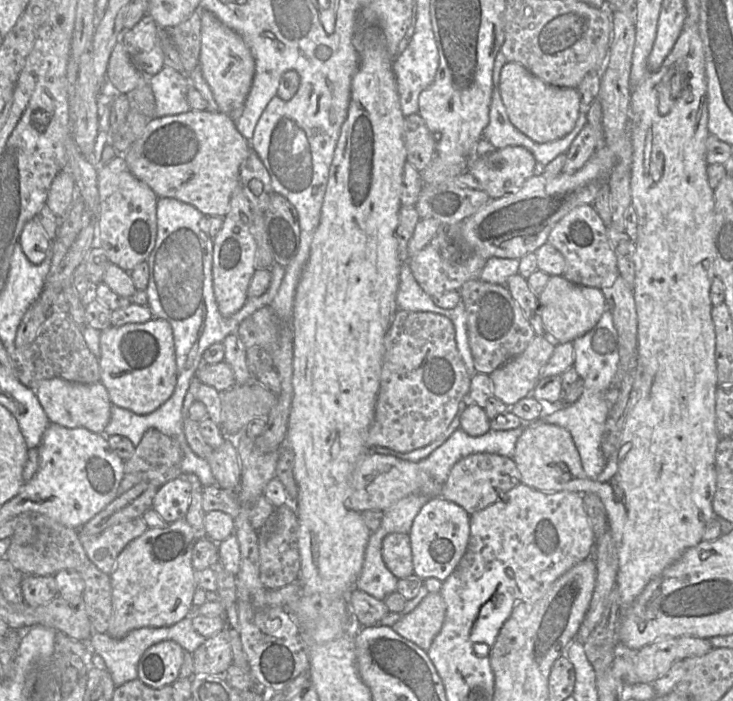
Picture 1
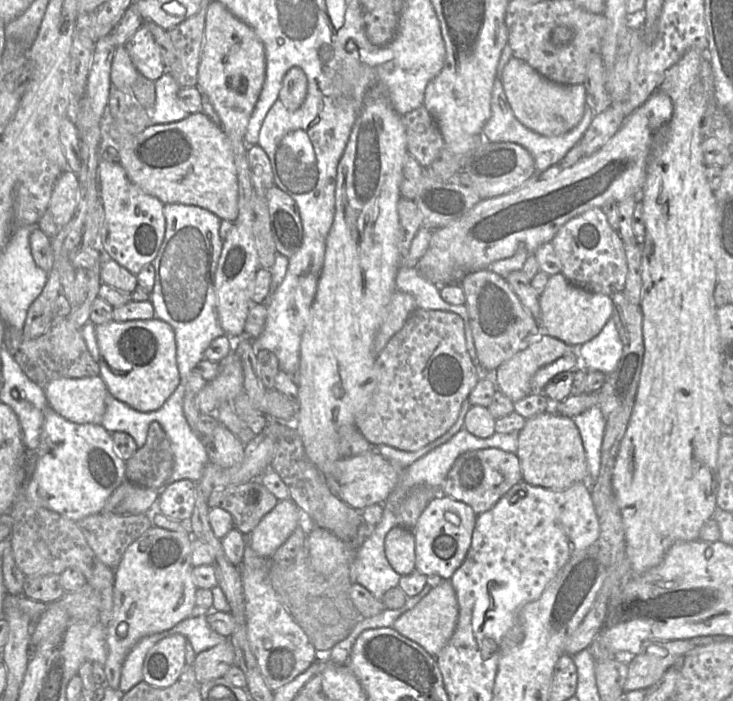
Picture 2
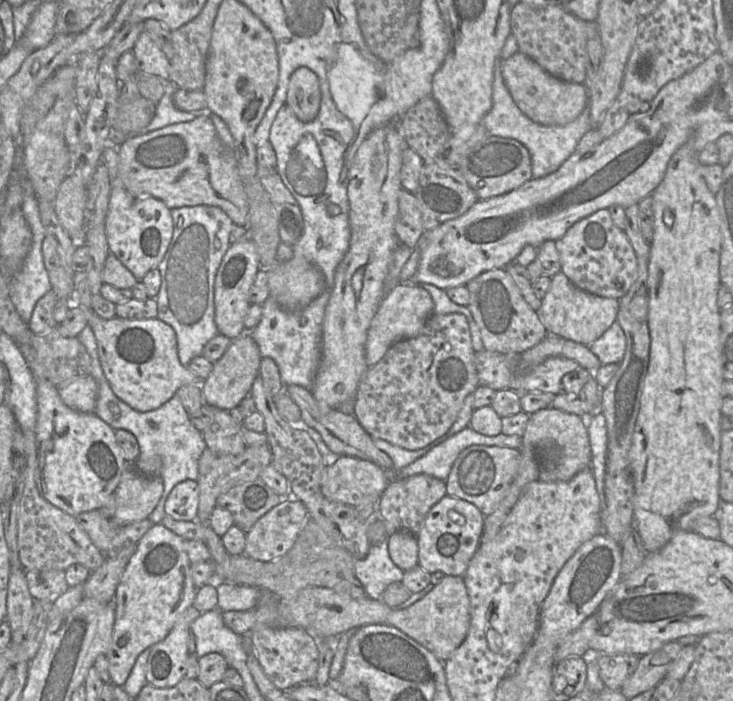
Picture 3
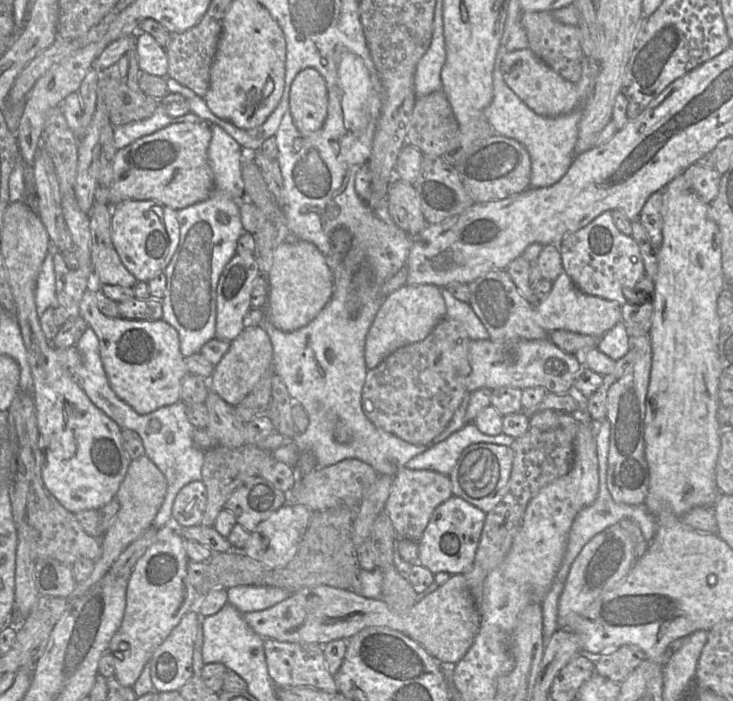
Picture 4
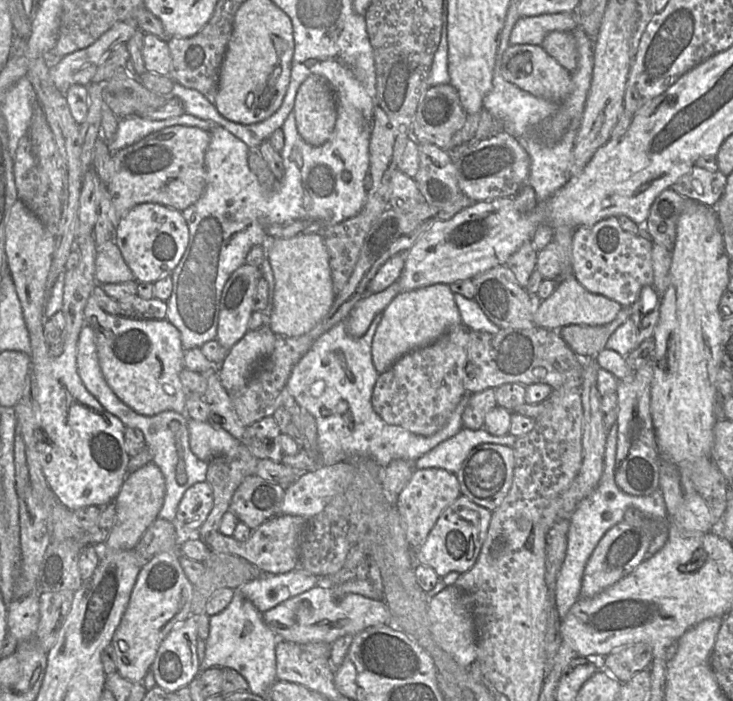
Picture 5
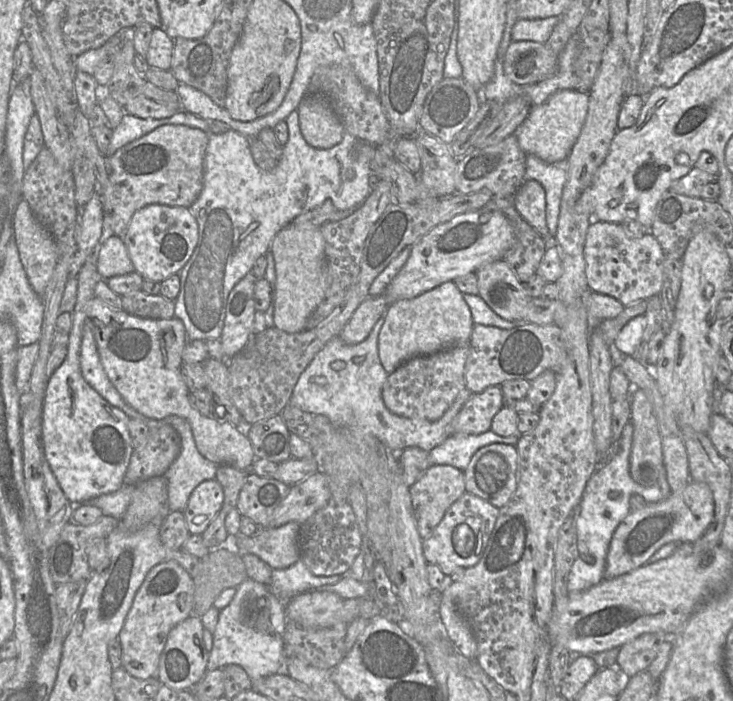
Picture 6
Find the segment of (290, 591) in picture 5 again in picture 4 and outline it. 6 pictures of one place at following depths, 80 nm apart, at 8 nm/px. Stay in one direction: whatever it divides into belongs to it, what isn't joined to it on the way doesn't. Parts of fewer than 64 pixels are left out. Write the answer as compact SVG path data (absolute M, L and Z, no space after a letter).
M243 585L227 589L227 602L245 614L272 607L290 595L291 593L283 588Z

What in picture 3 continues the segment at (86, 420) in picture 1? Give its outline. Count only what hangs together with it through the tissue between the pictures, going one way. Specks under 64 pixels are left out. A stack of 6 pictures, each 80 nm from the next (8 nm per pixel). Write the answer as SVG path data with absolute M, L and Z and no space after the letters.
M90 375L73 380L66 386L57 386L65 405L81 413L94 413L98 384Z

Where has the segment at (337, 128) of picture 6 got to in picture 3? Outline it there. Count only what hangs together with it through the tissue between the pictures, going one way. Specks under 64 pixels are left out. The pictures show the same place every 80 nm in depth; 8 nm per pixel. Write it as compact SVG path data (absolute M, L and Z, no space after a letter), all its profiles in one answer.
M307 67L297 68L289 79L285 104L299 120L310 122L318 115L320 102L317 75Z

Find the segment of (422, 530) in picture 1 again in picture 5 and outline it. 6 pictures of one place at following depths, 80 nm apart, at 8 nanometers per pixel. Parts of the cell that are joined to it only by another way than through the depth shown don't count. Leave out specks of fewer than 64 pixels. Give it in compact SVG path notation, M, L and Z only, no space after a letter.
M460 495L443 510L425 541L416 549L416 562L433 568L440 579L451 571L465 573L479 556L491 515L492 511Z

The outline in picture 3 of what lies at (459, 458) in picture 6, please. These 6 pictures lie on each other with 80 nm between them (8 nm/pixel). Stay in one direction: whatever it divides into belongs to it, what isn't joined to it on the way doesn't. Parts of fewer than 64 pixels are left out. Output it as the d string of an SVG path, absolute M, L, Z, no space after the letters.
M468 425L397 472L395 478L407 478L417 474L426 474L440 480L446 480L458 455L472 445L519 449L521 447L521 436L504 435L502 433L496 436L485 436L476 432Z

